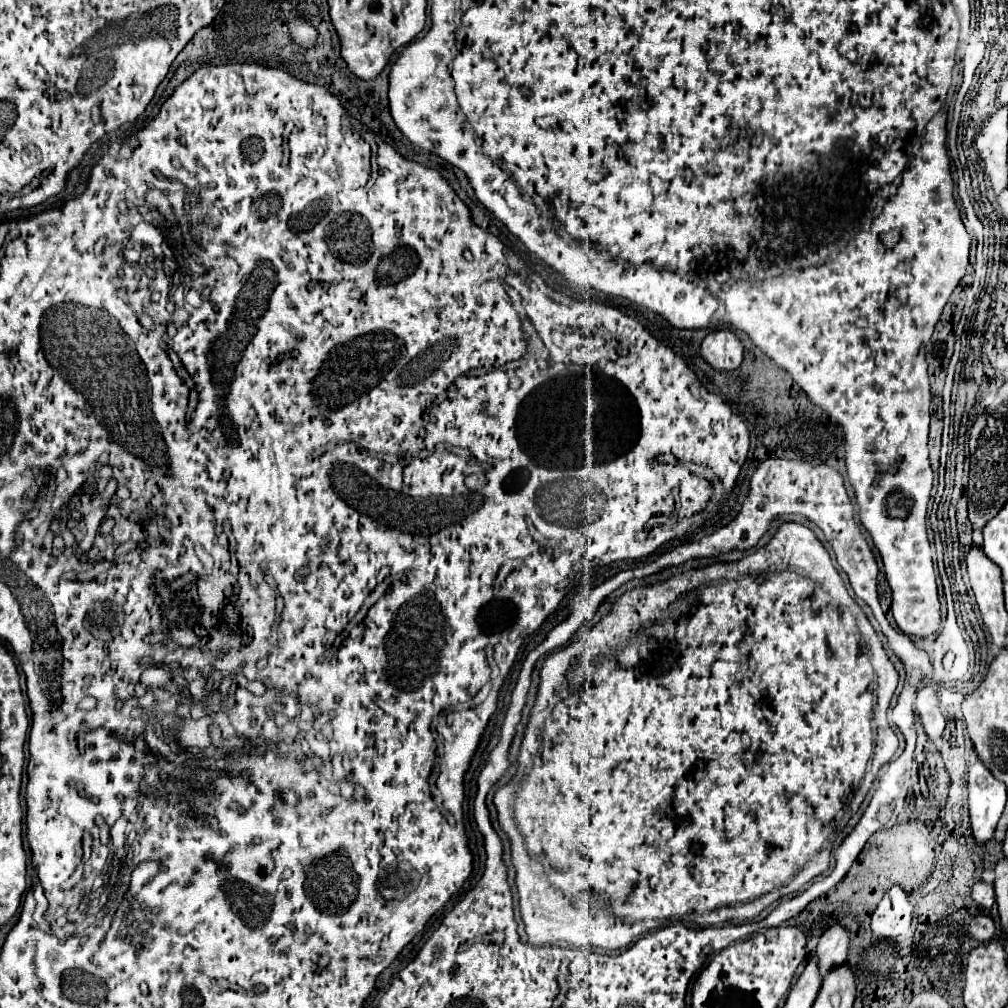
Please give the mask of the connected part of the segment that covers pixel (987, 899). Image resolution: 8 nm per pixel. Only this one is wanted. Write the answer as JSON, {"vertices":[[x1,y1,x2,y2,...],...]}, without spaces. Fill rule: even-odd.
{"vertices":[[984,881,974,883,974,887,972,887,972,899,974,899,974,903,978,907,990,909,994,905,994,901,996,901,996,897,994,897,994,885,984,883]]}

